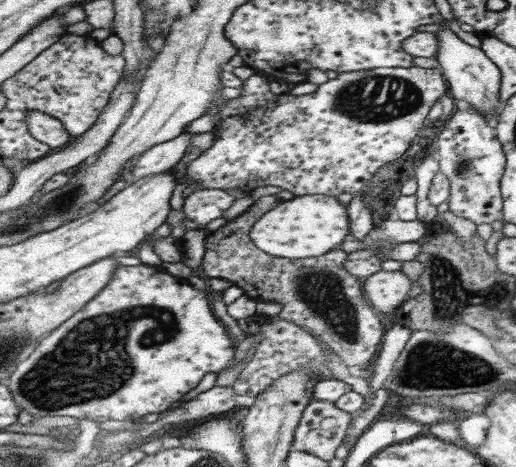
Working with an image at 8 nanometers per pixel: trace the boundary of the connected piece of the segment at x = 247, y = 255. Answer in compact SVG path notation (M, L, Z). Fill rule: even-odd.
M275 195L261 196L241 214L211 231L204 239L202 271L209 278L222 278L240 287L255 301L274 301L282 308L277 318L295 323L312 337L317 336L337 355L340 363L365 368L372 364L385 332L376 311L363 297L355 275L343 268L346 253L332 249L304 259L286 259L268 255L256 248L248 230L263 213L276 207L282 200Z

